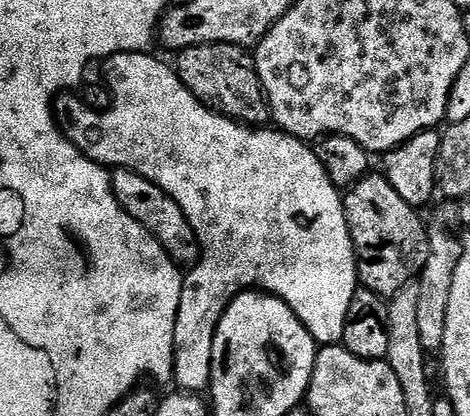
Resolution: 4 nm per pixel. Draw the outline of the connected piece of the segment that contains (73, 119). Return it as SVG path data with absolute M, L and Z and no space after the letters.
M118 51L104 60L104 82L113 94L113 108L99 113L91 110L84 99L73 93L65 93L56 100L55 118L62 133L74 143L88 159L104 165L109 169L124 169L138 171L147 181L159 185L183 209L187 221L195 229L198 241L201 242L201 256L194 267L188 268L181 285L181 304L175 321L175 349L173 350L173 379L180 390L185 393L201 393L209 386L211 377L211 349L215 341L215 333L223 313L231 305L237 295L242 295L246 289L256 289L281 299L293 310L295 317L311 333L311 337L318 345L337 345L343 337L343 325L347 325L347 309L351 309L351 297L359 290L357 277L357 255L353 252L353 238L347 225L343 195L339 188L327 177L323 165L319 161L316 150L306 140L296 139L294 135L286 135L280 129L262 129L251 127L244 123L236 123L225 115L218 115L216 111L204 107L183 85L176 70L165 63L160 63L153 53L143 51Z

